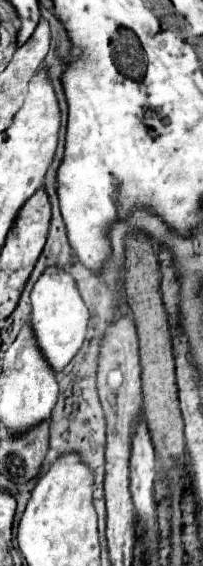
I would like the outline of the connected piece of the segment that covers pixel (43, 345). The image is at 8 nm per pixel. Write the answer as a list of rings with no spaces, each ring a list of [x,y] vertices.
[[[55,266],[47,268],[43,276],[35,282],[31,292],[31,302],[33,302],[31,328],[37,338],[37,346],[47,364],[51,366],[51,370],[61,372],[71,362],[71,358],[77,354],[77,350],[85,340],[85,330],[89,320],[87,306],[77,292],[75,280],[67,272]]]

